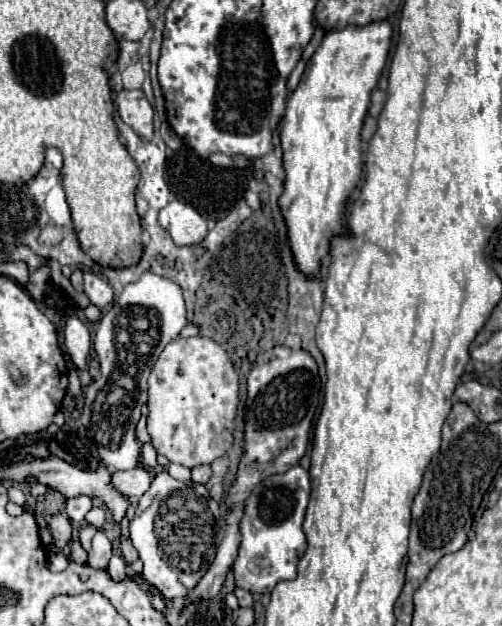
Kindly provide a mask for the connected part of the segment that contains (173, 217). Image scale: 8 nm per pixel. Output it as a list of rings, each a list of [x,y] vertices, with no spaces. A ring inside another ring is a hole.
[[[173,200],[161,208],[157,220],[177,246],[195,246],[207,236],[207,222],[201,214],[179,200]]]

